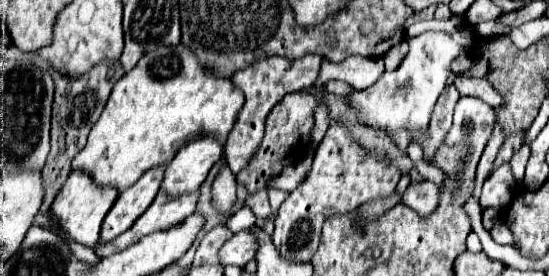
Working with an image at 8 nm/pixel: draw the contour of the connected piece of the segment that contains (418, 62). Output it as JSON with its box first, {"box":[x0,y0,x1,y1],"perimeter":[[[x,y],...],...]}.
{"box":[347,26,473,132],"perimeter":[[[465,26],[453,34],[449,32],[425,32],[413,40],[409,40],[409,54],[401,62],[401,66],[393,72],[383,72],[383,76],[367,90],[353,90],[347,100],[349,104],[363,114],[363,118],[383,128],[385,132],[395,132],[397,128],[407,130],[425,130],[429,124],[429,116],[439,94],[445,90],[445,80],[451,74],[449,64],[467,52],[467,46],[473,40],[473,28]]]}

